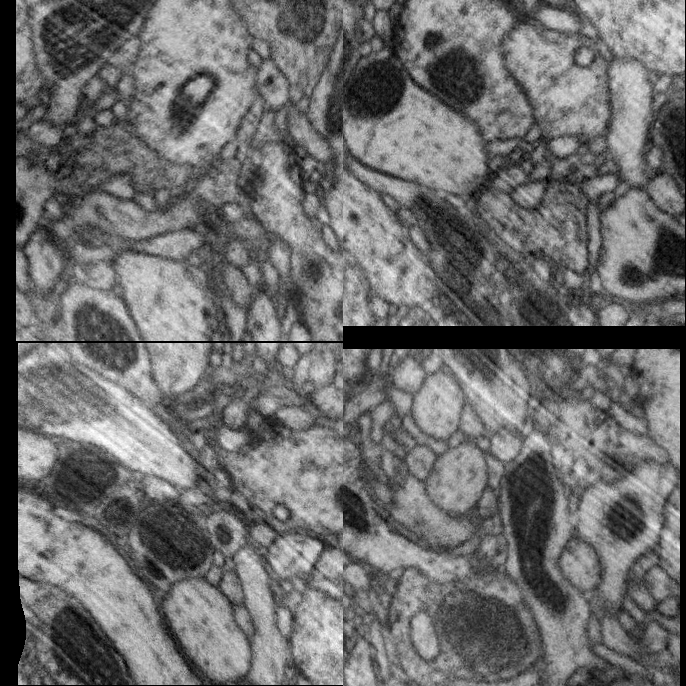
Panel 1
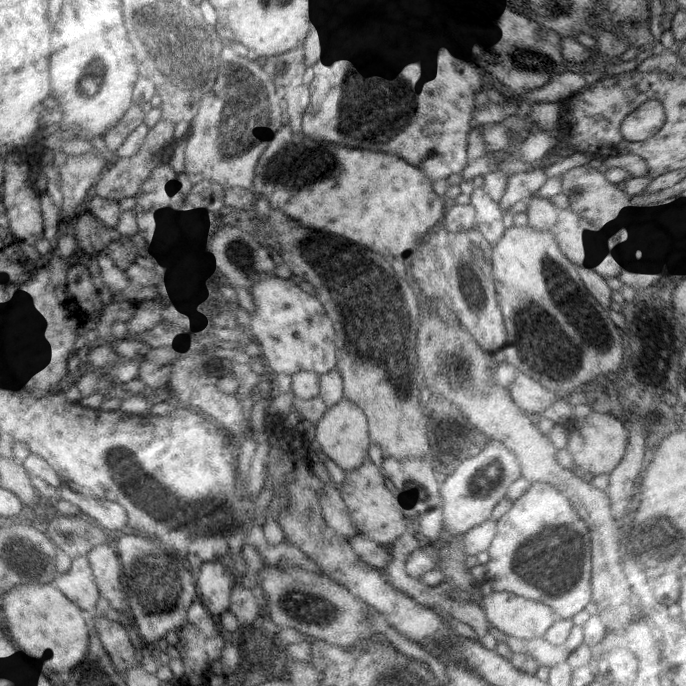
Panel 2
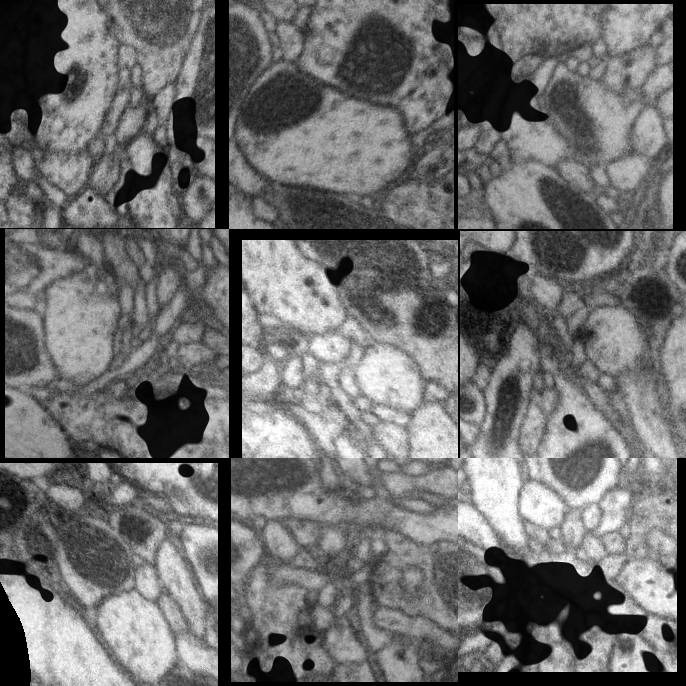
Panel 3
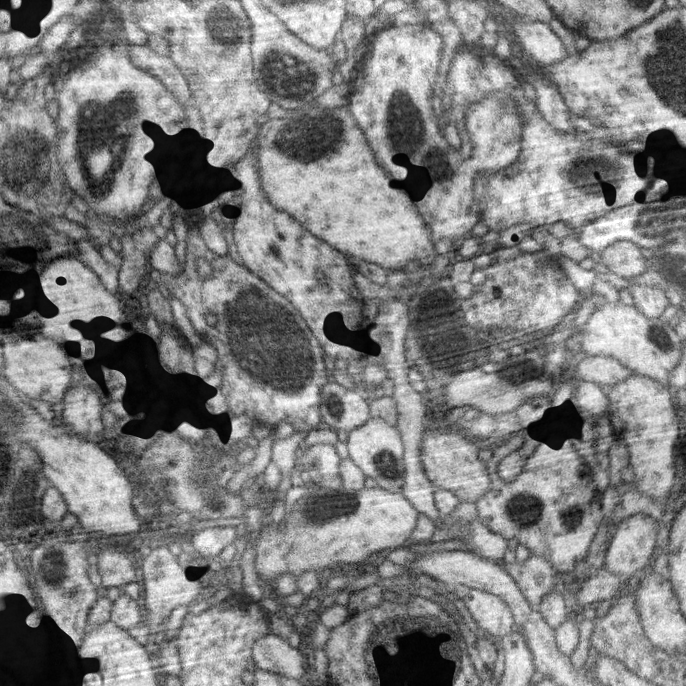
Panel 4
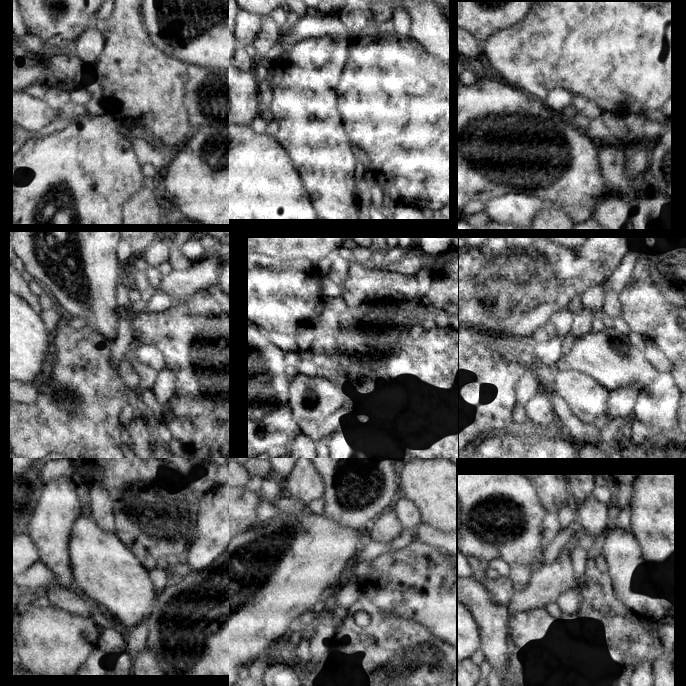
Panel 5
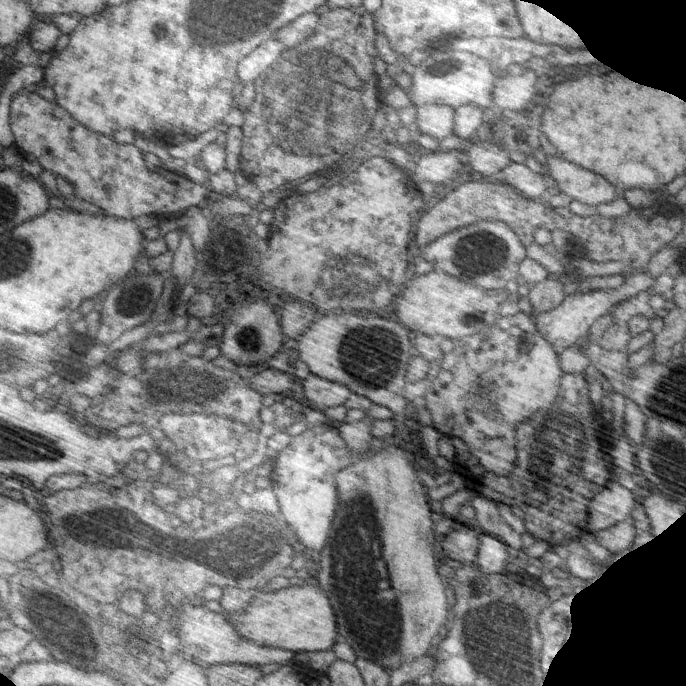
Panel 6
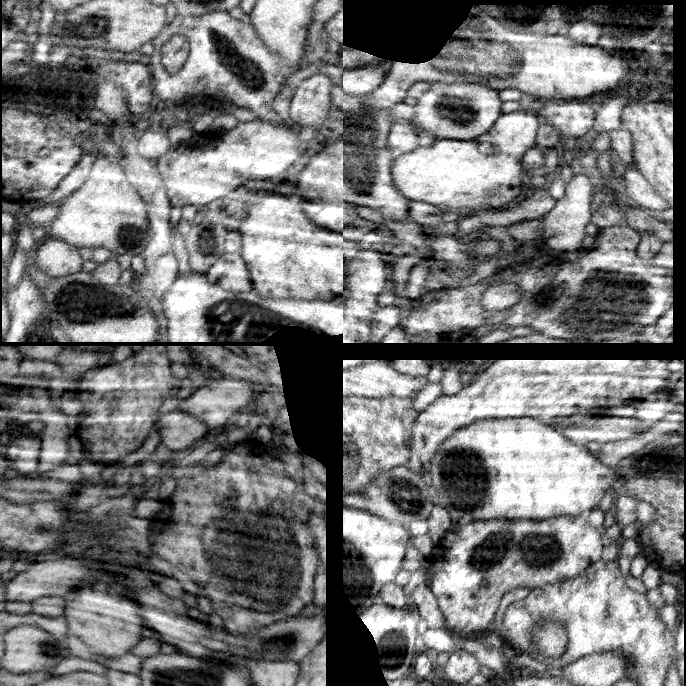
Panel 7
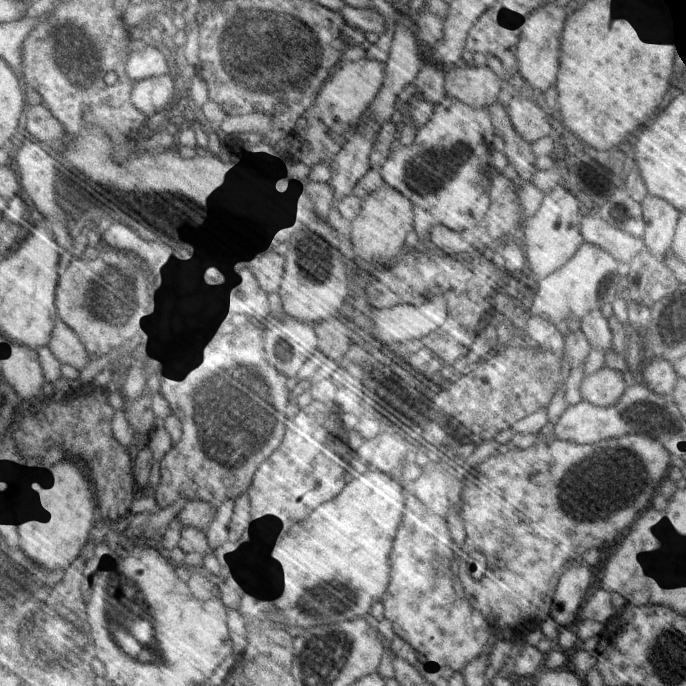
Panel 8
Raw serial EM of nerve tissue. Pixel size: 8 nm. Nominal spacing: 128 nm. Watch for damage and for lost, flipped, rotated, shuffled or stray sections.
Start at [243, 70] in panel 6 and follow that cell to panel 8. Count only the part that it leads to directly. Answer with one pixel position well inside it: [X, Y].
[640, 408]

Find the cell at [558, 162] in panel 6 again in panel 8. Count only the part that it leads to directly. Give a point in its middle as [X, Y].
[537, 53]

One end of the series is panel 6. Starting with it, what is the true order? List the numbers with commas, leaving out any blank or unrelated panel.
6, 5, 8, 4, 7, 1, 3, 2

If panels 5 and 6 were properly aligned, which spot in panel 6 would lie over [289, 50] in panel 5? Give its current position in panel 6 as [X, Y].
[8, 123]

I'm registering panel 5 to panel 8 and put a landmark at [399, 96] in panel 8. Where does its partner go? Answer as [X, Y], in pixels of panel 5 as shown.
[490, 603]

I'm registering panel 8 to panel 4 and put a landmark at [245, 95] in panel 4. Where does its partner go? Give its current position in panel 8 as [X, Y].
[282, 652]

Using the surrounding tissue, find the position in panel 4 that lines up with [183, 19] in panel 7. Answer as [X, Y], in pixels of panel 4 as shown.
[488, 494]

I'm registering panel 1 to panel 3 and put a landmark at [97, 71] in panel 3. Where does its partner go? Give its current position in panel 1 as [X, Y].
[231, 66]

